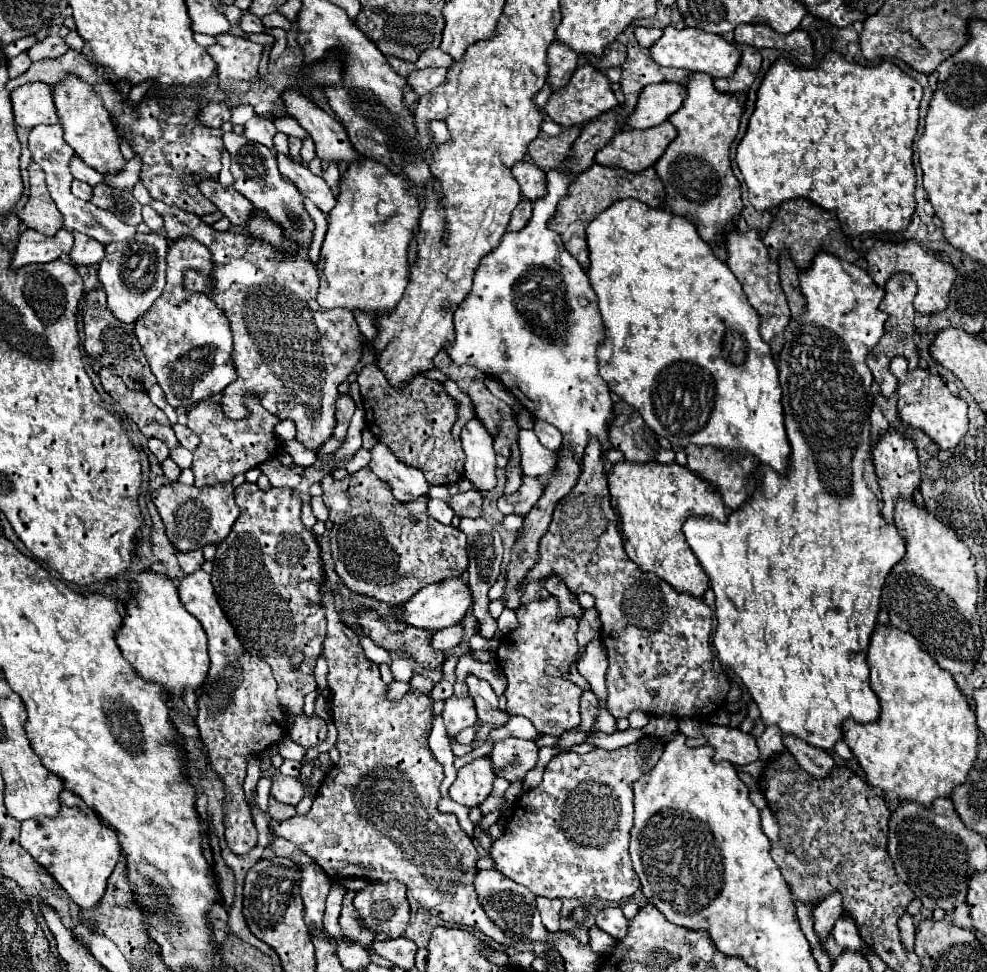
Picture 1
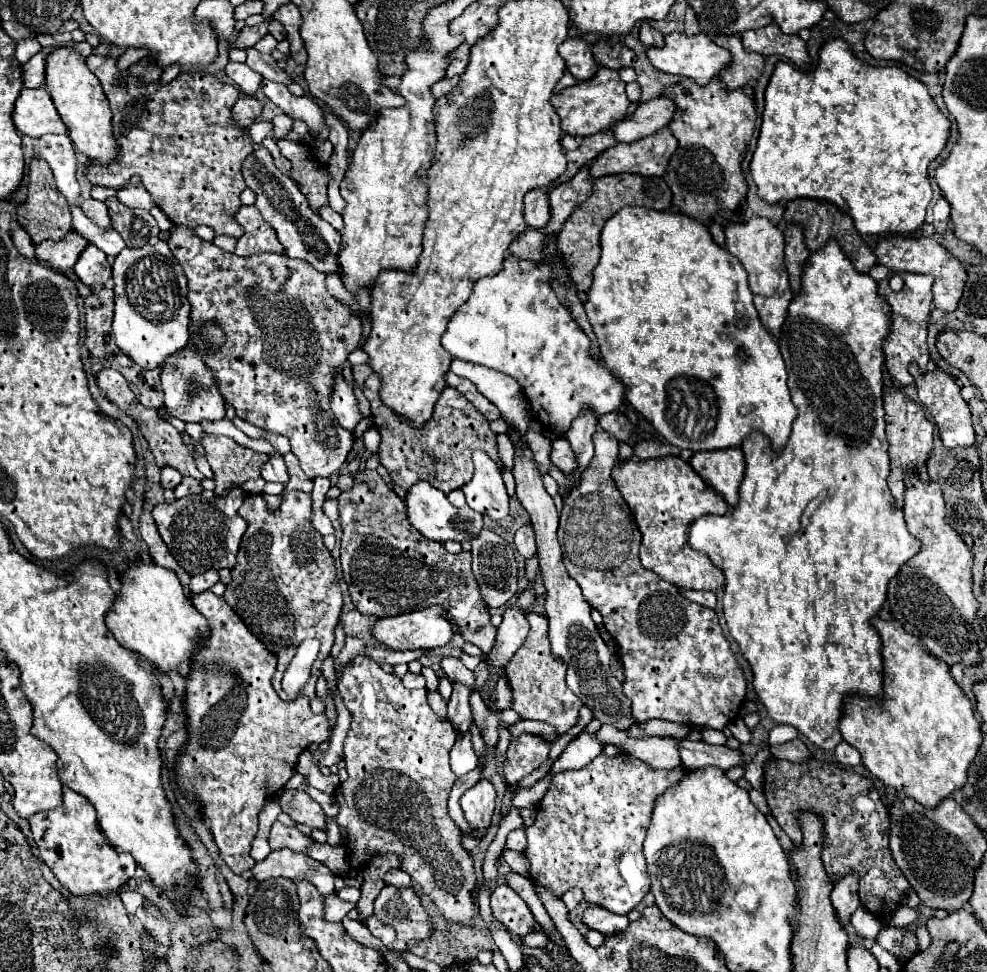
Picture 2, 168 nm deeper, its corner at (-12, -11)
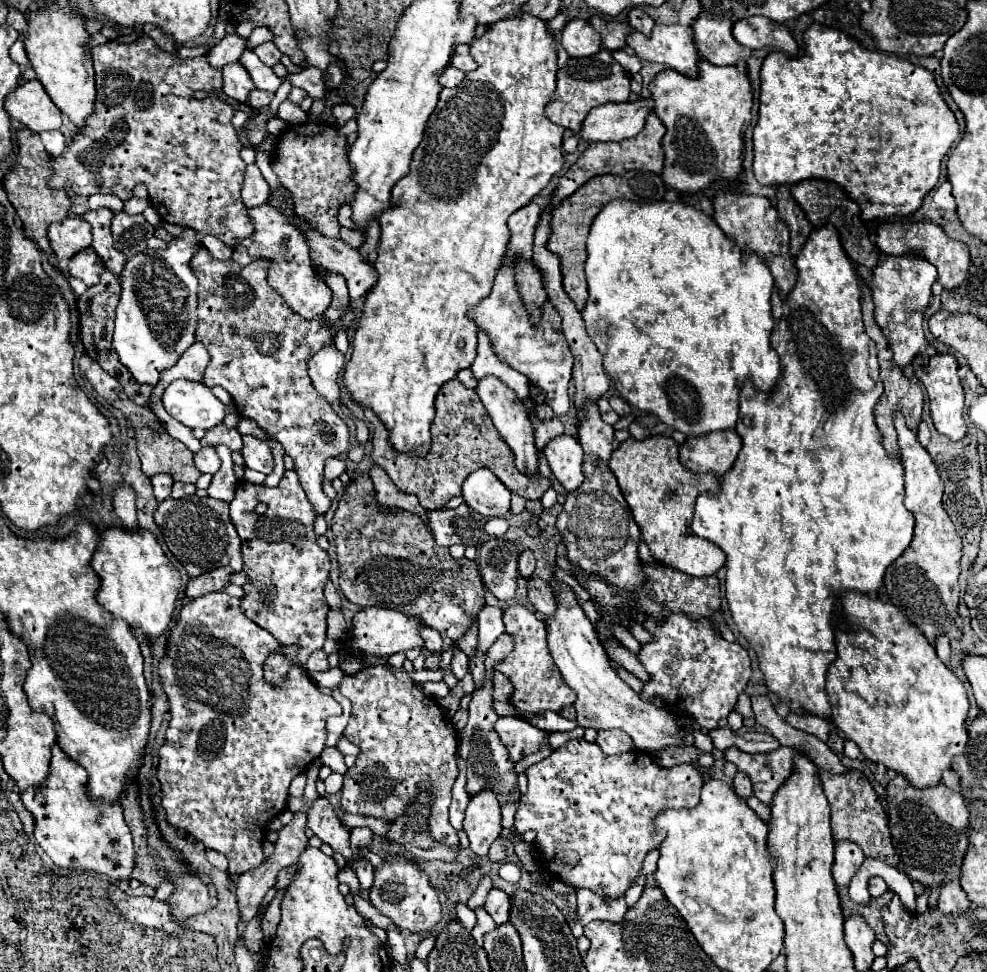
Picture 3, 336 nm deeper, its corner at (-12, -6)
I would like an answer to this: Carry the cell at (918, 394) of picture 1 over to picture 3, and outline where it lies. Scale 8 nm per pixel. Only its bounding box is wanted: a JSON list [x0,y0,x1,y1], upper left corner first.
[916,355,966,441]

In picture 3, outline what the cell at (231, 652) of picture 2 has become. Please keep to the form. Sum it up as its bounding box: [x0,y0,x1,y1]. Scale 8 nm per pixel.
[158,591,342,875]

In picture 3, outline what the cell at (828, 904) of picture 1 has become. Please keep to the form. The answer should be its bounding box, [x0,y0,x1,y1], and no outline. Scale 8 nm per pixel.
[834,843,864,887]

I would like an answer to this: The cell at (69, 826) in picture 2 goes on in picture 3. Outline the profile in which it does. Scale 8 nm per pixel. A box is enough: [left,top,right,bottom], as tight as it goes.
[22,745,134,881]

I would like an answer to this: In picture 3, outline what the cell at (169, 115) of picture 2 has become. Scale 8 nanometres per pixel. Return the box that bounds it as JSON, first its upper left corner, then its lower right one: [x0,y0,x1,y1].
[48,35,254,247]

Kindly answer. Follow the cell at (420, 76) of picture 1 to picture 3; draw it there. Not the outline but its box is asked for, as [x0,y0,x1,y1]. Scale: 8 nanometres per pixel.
[438,67,464,87]

